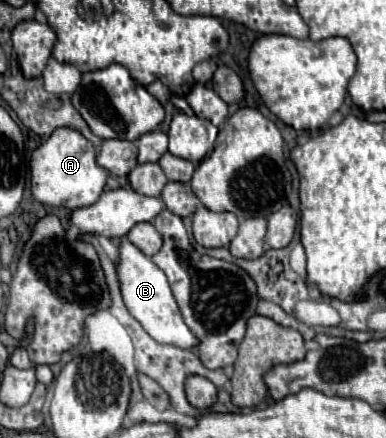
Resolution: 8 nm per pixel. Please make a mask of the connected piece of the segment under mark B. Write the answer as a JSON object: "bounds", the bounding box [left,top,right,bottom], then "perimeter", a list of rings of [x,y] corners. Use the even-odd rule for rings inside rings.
{"bounds":[117,238,197,348],"perimeter":[[[121,238],[119,244],[119,262],[117,262],[117,278],[121,284],[121,294],[125,300],[127,310],[131,316],[143,326],[143,330],[161,344],[173,344],[179,348],[193,348],[197,346],[195,334],[185,326],[179,306],[171,294],[169,282],[165,272],[153,264],[151,258],[147,258],[137,246],[133,246],[127,238]]]}

